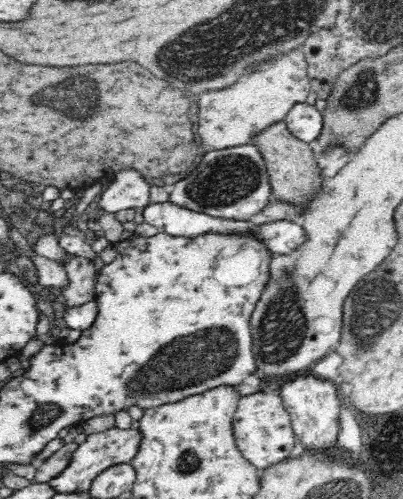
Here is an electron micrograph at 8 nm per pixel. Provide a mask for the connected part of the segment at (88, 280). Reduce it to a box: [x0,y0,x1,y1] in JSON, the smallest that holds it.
[63,256,96,307]

